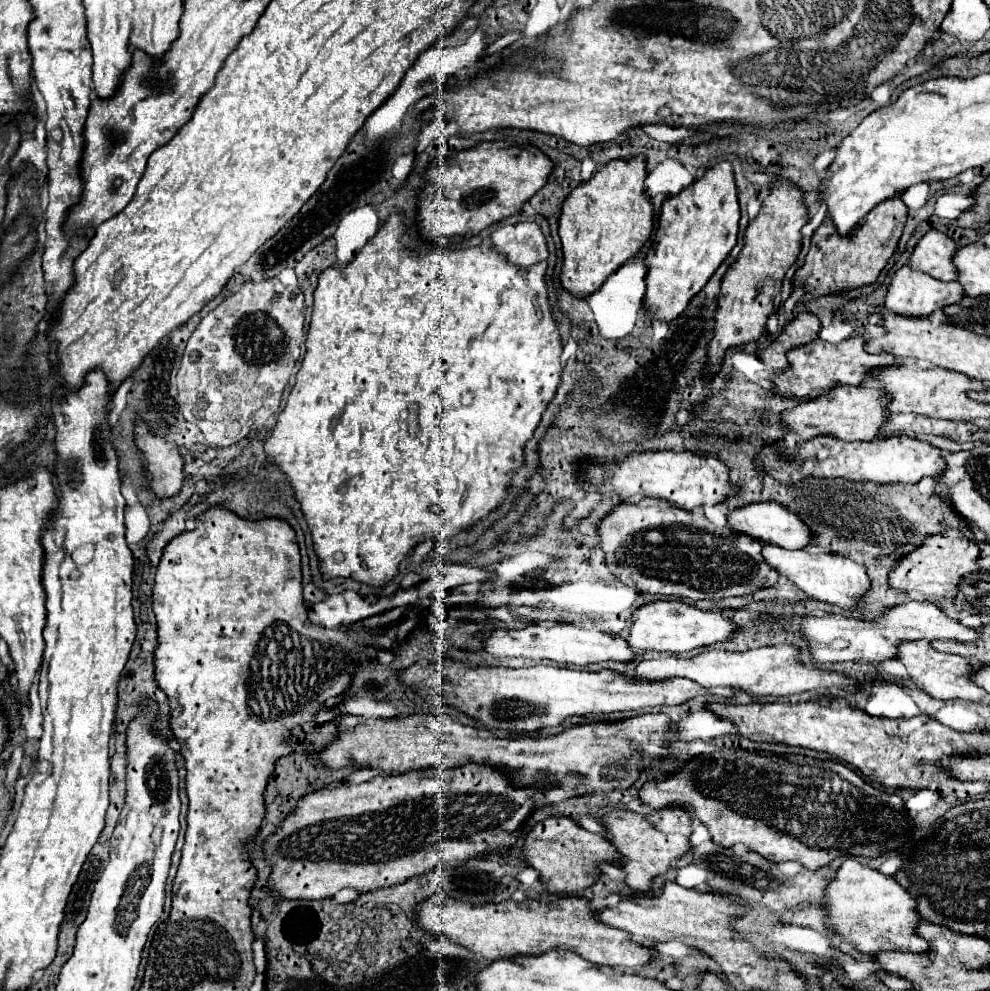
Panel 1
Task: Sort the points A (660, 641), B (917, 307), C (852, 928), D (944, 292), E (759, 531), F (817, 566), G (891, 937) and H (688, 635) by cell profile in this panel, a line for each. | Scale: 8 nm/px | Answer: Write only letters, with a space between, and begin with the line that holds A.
A H
B D
C G
E
F

